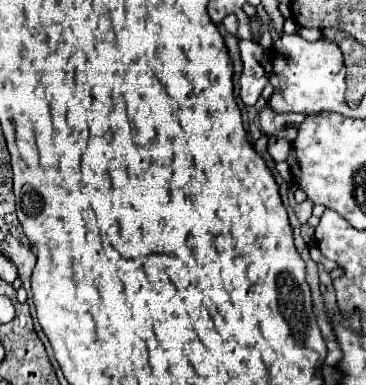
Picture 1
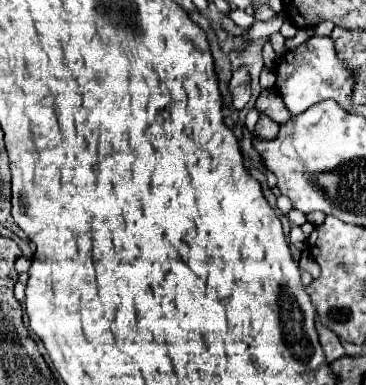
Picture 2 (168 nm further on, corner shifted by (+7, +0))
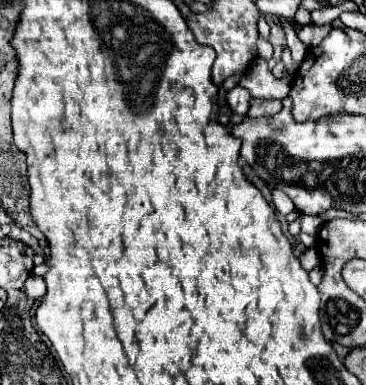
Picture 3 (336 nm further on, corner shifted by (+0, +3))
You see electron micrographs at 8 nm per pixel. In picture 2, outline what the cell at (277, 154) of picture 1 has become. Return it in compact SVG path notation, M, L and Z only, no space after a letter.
M260 114L260 120L256 122L254 132L256 132L256 136L260 136L260 138L264 138L264 140L270 140L270 138L276 136L278 128L280 128L280 126L278 126L274 120L268 120L266 114Z

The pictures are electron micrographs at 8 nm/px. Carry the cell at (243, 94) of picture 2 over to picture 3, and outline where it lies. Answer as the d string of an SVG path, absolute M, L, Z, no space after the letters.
M241 85L233 87L229 93L227 93L227 103L231 105L231 109L239 115L247 115L249 111L249 101L251 101L251 95L247 89L243 89Z

